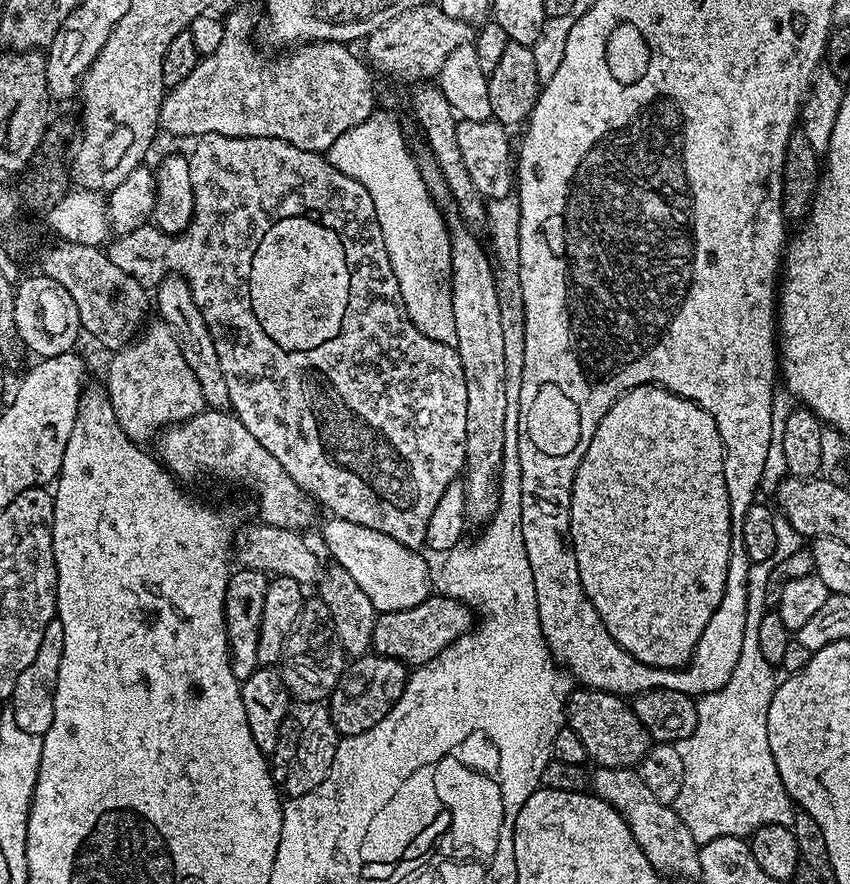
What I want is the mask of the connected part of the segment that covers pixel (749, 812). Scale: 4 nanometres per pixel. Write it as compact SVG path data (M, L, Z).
M772 560L766 562L758 562L752 564L748 569L748 609L746 610L746 634L742 642L742 654L738 658L738 666L734 666L734 674L730 678L730 682L726 682L724 688L719 688L716 692L709 692L708 695L699 697L696 709L698 710L698 726L694 730L694 734L690 734L685 740L679 741L676 744L678 754L682 754L682 770L684 777L682 778L682 790L678 794L674 805L676 813L680 816L681 822L690 830L692 837L698 842L705 840L713 840L719 836L738 836L741 838L751 837L756 829L760 828L765 823L771 824L786 824L791 825L792 808L794 809L794 801L788 795L788 791L784 788L782 778L778 774L778 766L774 762L774 754L770 754L770 738L768 737L768 715L770 714L770 702L774 698L778 687L778 676L775 676L773 665L766 662L766 658L762 658L762 649L758 646L758 626L762 622L766 605L764 599L768 596L768 575L772 572L774 566Z

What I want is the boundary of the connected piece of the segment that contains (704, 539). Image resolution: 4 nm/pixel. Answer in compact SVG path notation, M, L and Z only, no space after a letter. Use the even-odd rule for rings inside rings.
M639 384L613 399L610 410L606 410L602 422L598 422L598 430L594 430L594 438L590 438L590 446L576 468L576 477L572 483L568 535L578 562L578 574L582 578L584 593L594 610L598 610L600 621L606 626L610 638L614 638L614 642L622 646L622 650L638 658L638 662L649 664L651 668L683 669L696 653L706 622L710 622L710 618L720 608L722 594L726 590L726 574L734 539L732 500L726 490L724 457L724 440L718 426L714 418L706 410L702 410L702 406L661 385Z

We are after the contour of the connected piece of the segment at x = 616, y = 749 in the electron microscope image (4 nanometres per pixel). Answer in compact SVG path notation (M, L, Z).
M576 690L570 700L570 727L585 744L589 757L602 768L632 768L639 765L654 741L644 723L621 697L608 692Z

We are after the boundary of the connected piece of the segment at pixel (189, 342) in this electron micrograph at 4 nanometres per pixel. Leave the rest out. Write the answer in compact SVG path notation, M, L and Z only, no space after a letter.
M168 274L159 281L160 287L160 312L163 323L172 330L172 335L180 344L182 358L186 358L186 366L194 370L194 378L198 378L198 386L202 386L205 405L212 410L228 410L232 408L230 386L226 386L226 374L218 362L218 350L214 350L214 342L210 338L210 330L196 309L196 303L188 289L188 284L183 276Z

